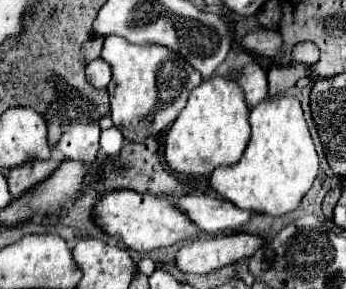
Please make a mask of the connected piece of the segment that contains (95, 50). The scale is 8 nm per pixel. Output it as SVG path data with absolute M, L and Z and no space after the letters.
M97 35L97 37L93 37L85 47L83 47L83 63L89 63L89 61L93 61L93 59L97 59L99 55L101 55L101 47L103 47L103 37L101 35Z

